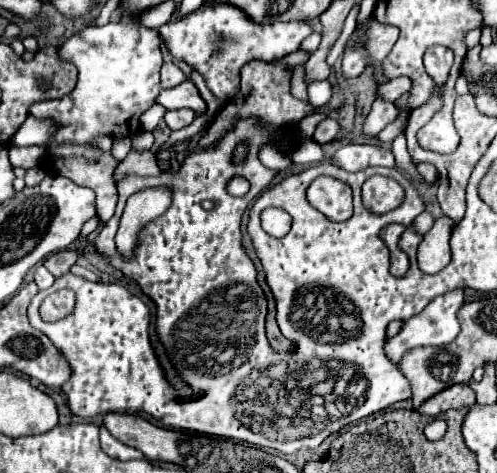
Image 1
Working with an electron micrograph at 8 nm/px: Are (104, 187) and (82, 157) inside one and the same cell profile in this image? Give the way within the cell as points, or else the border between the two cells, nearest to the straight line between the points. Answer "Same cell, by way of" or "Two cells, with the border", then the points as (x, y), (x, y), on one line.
Same cell, by way of (91, 170)

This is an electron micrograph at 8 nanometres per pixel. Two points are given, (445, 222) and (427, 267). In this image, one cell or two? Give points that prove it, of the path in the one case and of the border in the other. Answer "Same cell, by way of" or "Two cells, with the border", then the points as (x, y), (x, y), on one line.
Same cell, by way of (435, 245)

